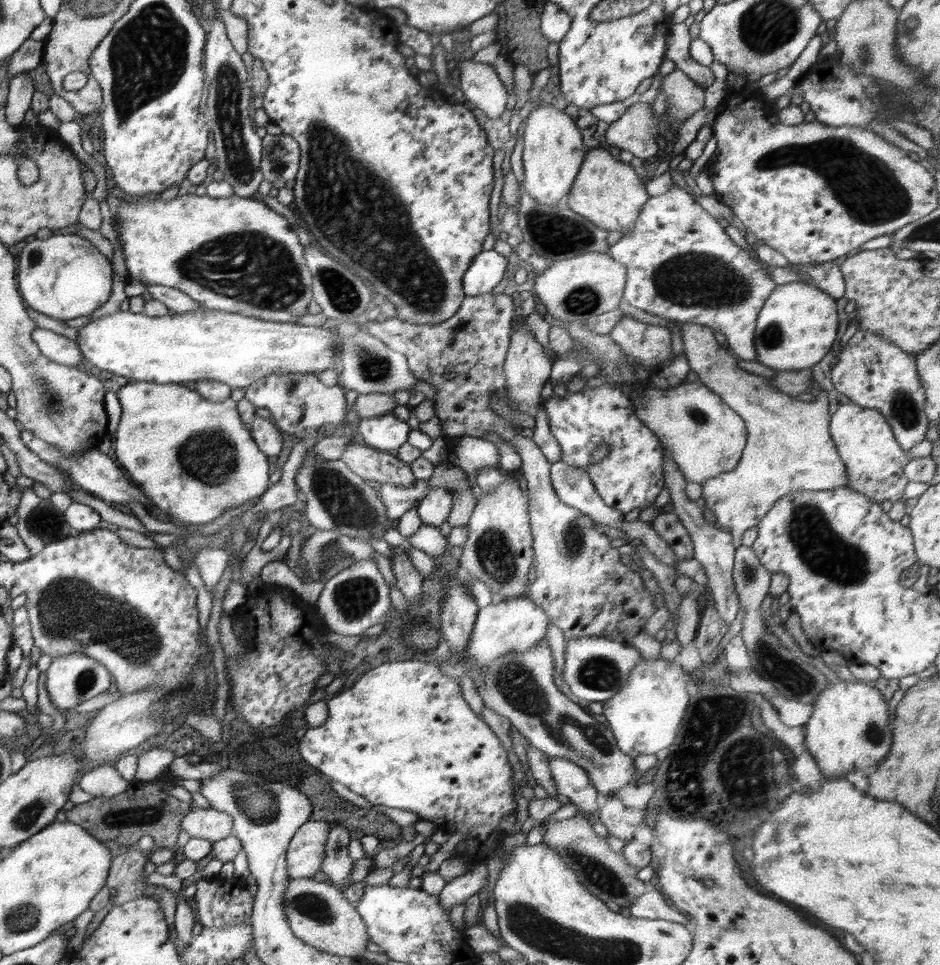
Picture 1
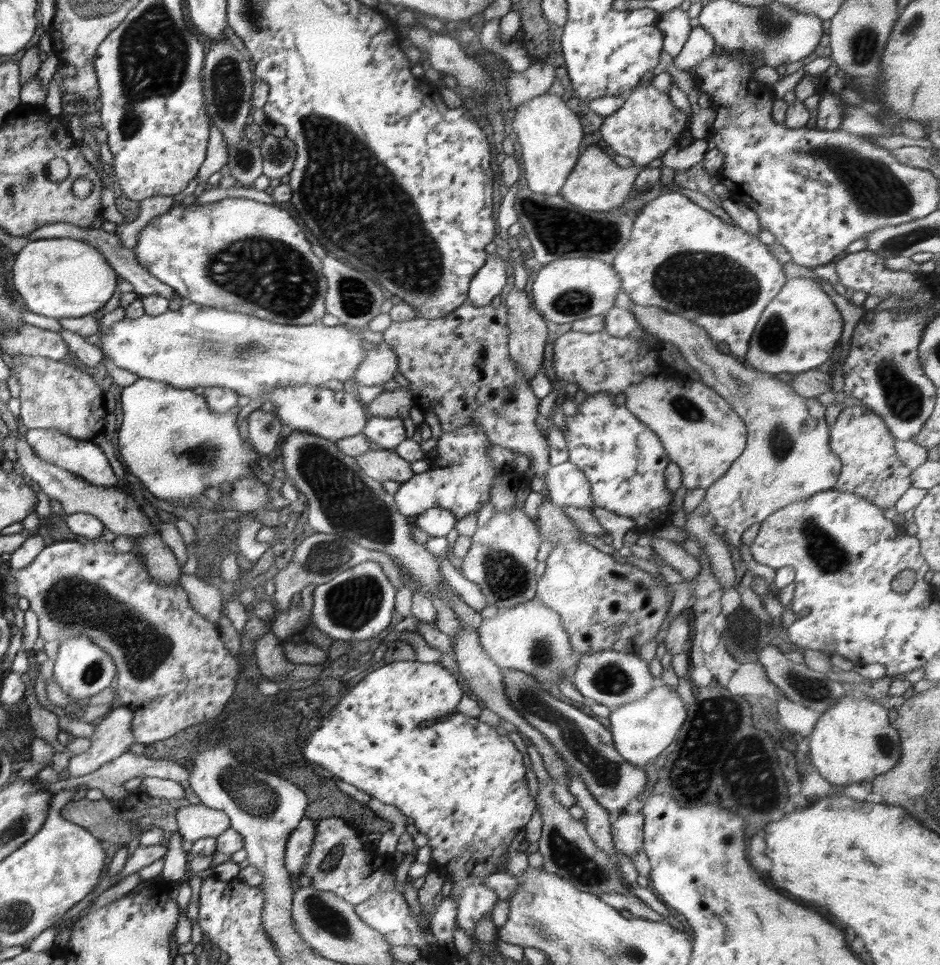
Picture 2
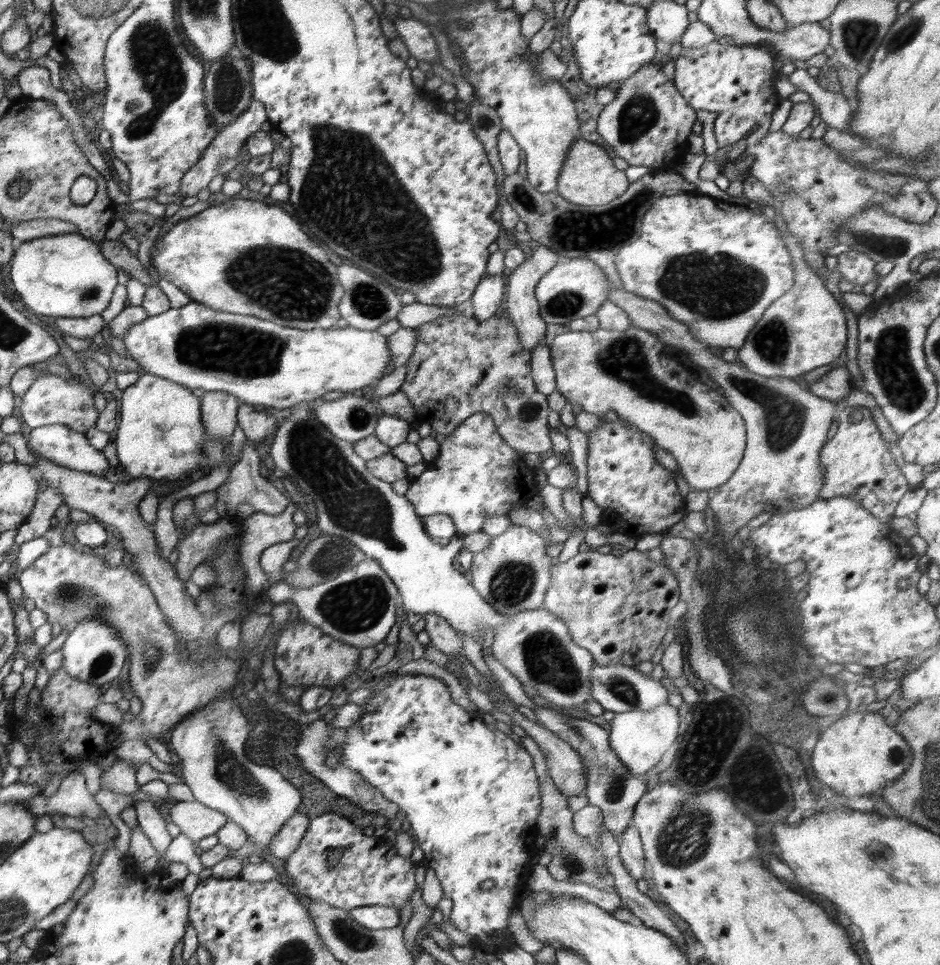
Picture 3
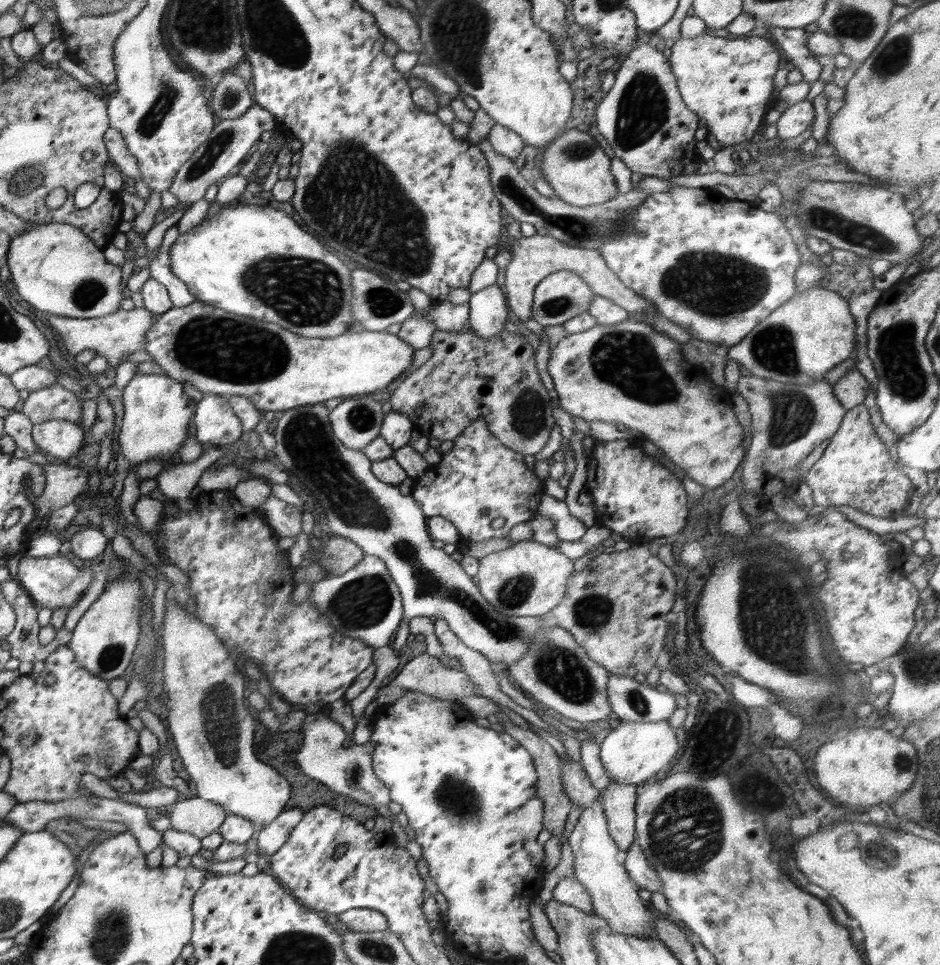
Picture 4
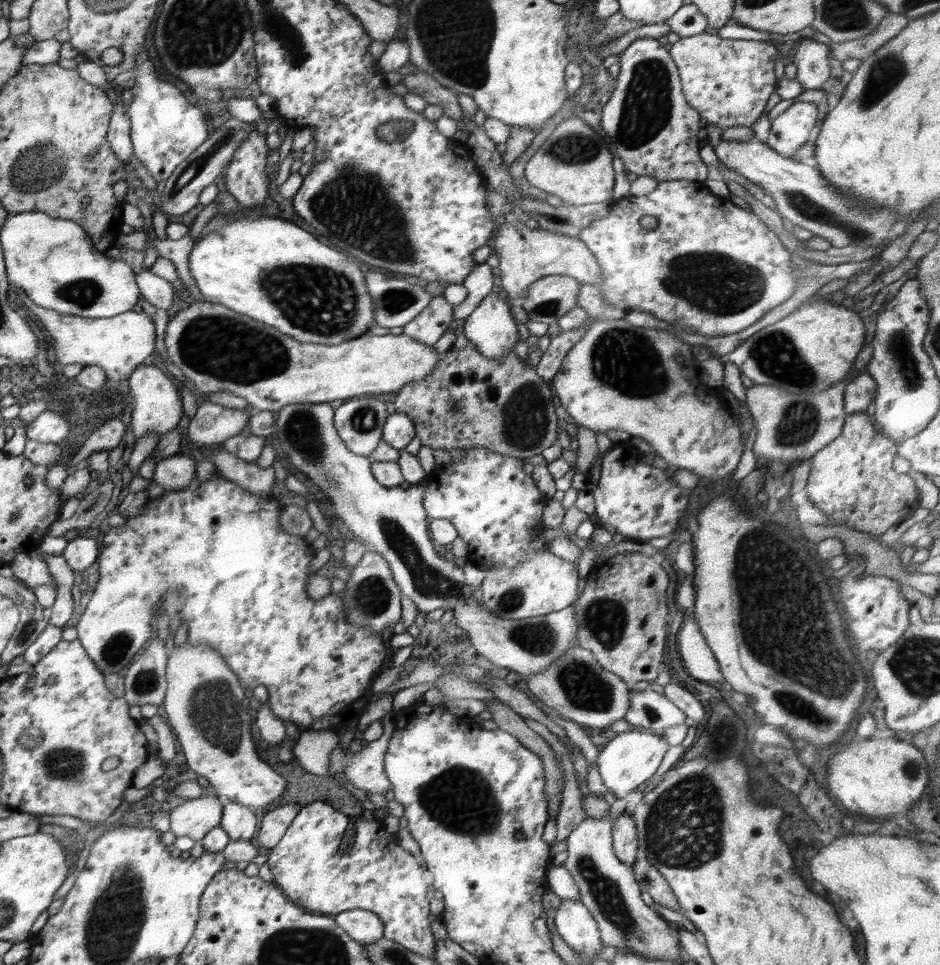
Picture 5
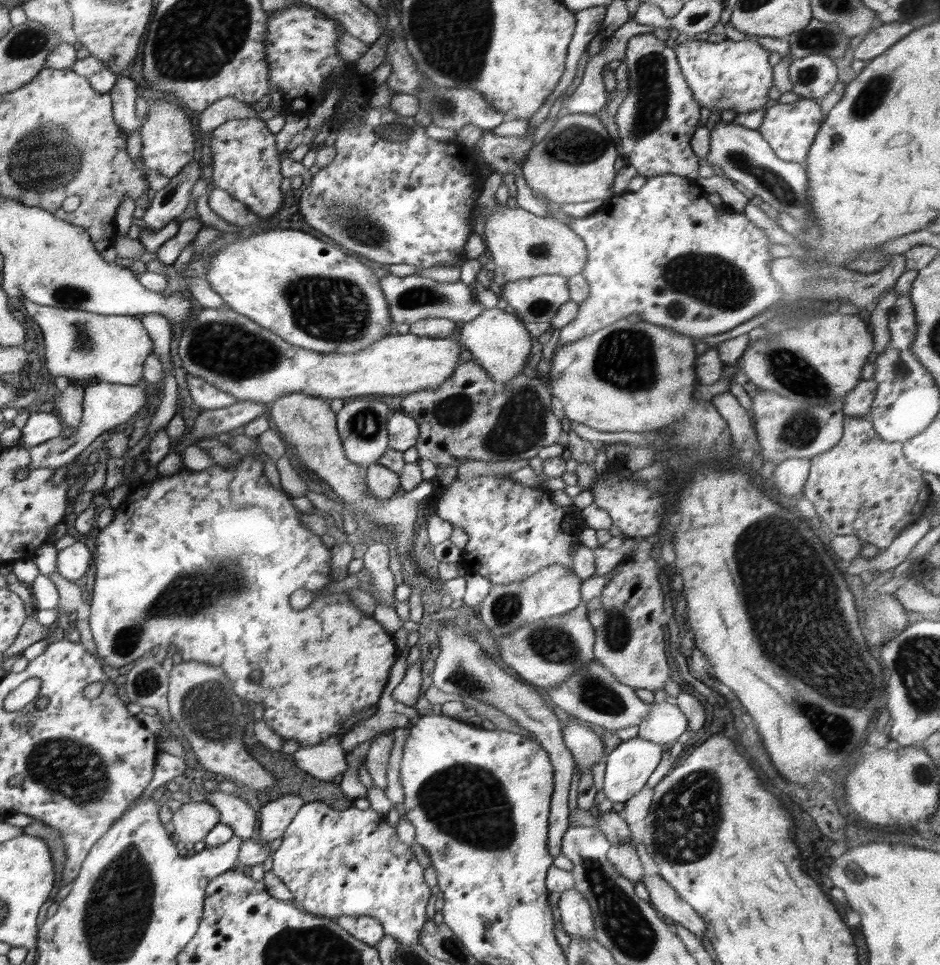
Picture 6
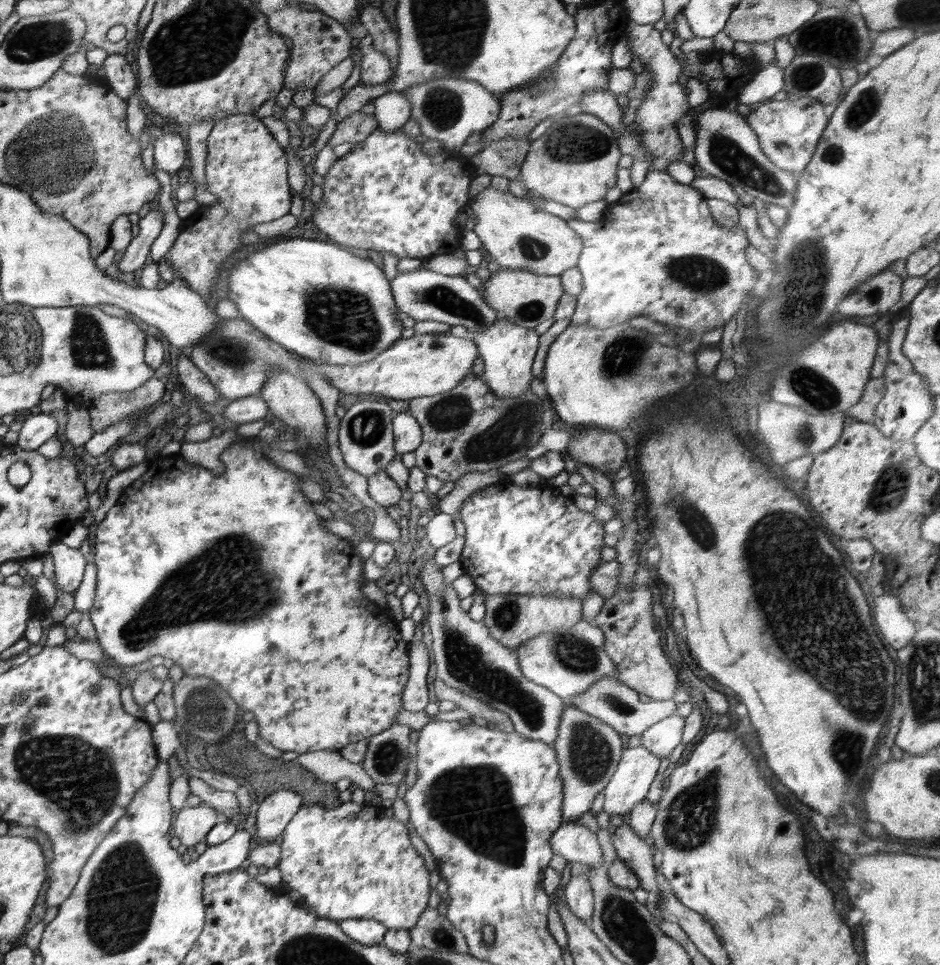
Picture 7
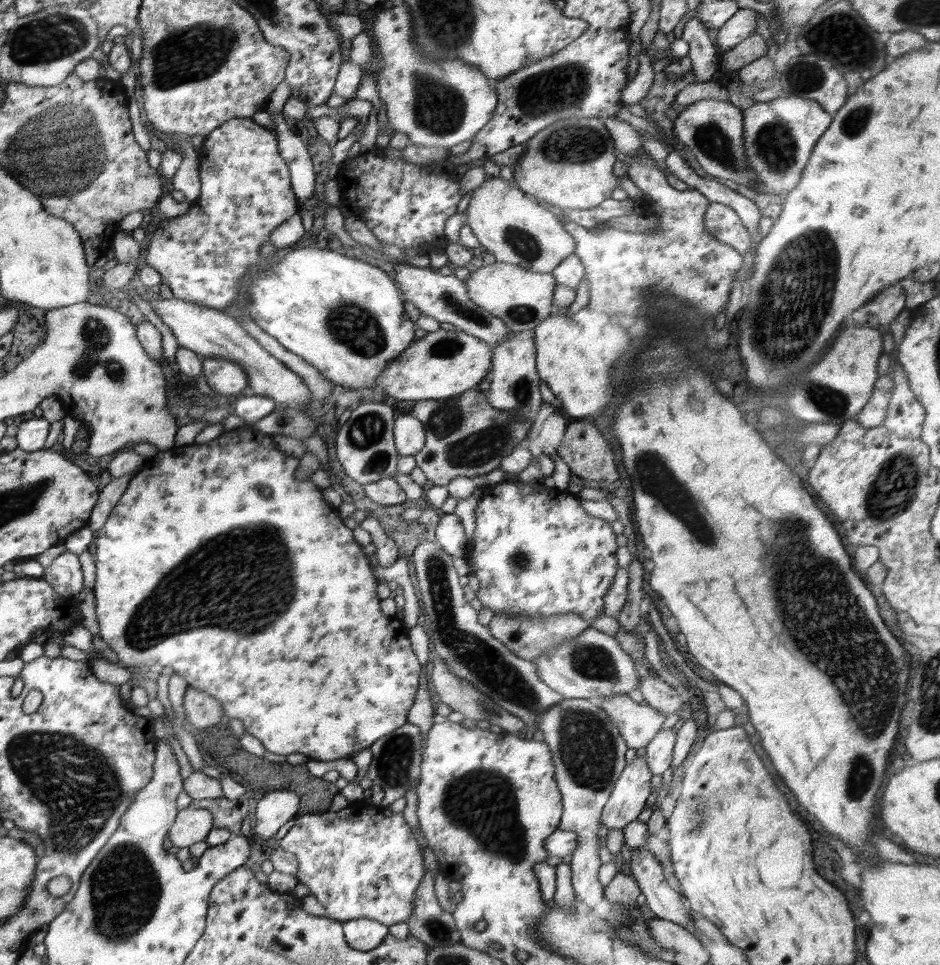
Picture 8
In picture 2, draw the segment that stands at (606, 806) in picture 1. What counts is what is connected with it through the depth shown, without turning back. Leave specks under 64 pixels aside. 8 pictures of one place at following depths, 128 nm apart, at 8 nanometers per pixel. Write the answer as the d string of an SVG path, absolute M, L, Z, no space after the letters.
M625 811L614 814L611 818L615 850L623 852L628 858L634 858L640 850L643 850L643 814L640 811L636 814Z

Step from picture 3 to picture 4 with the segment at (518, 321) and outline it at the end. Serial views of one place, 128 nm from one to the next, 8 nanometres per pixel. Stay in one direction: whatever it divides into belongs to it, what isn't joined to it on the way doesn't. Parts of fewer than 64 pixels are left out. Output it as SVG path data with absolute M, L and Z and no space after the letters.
M534 234L530 237L514 239L506 249L511 254L510 262L506 266L505 277L507 305L516 316L524 322L532 316L533 294L536 285L553 272L570 270L584 279L594 294L613 300L618 306L625 308L630 314L648 314L657 312L649 300L626 288L622 281L614 274L604 262L599 251L566 246L554 237Z

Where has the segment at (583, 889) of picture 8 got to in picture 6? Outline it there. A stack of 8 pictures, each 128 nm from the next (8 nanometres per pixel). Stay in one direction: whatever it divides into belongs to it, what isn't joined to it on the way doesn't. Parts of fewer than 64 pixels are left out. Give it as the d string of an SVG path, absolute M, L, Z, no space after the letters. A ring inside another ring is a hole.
M570 720L563 728L563 741L566 748L572 753L575 766L580 772L592 771L592 766L607 756L604 751L604 743L588 724L582 724L580 720ZM569 888L561 893L557 904L559 919L563 924L563 930L570 938L594 939L594 922L592 910L586 897L576 890Z

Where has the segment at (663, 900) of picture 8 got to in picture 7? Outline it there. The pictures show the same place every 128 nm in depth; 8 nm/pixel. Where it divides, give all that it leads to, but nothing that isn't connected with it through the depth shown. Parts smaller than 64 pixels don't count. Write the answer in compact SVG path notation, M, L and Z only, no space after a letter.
M623 824L617 827L611 840L618 859L623 860L639 878L639 886L652 892L658 899L661 896L661 887L656 881L656 868L652 861L653 849L632 830L630 825Z

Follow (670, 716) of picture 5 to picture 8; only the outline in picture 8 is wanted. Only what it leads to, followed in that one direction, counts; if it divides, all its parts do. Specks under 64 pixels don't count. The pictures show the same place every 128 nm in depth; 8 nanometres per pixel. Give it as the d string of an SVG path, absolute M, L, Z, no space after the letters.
M671 729L659 730L646 746L645 760L650 772L661 774L671 767L673 748L676 740L676 731Z

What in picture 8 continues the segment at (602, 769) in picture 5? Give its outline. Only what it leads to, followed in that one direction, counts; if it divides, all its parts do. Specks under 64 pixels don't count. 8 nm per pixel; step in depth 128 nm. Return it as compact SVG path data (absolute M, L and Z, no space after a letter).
M636 756L624 767L601 814L601 823L607 829L622 829L640 816L652 794L652 776L645 757Z

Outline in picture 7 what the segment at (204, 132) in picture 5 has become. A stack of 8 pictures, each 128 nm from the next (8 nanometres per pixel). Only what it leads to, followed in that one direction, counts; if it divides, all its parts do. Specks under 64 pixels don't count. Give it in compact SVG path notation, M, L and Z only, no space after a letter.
M172 128L164 131L159 139L154 142L155 168L168 172L171 175L177 173L186 162L187 145L184 138L174 133Z

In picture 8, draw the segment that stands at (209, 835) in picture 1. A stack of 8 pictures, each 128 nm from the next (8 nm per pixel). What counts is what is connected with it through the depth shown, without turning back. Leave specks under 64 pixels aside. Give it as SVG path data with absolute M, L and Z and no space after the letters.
M189 806L177 812L167 837L178 848L188 848L196 842L205 840L214 827L209 810Z

